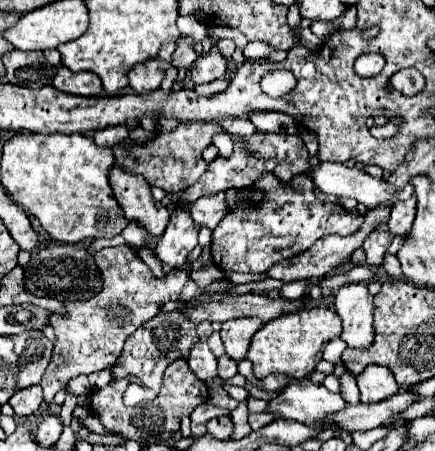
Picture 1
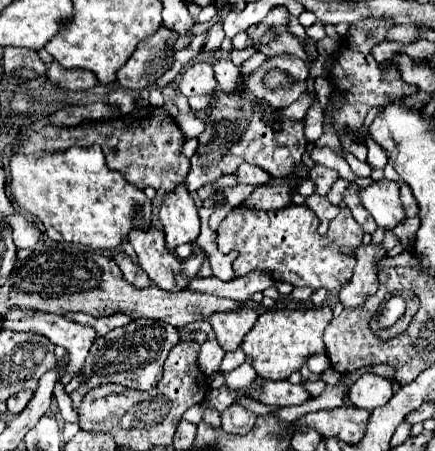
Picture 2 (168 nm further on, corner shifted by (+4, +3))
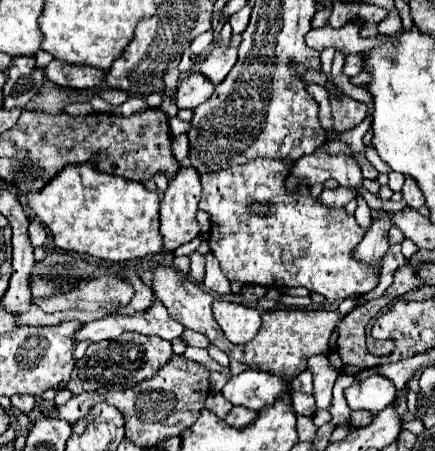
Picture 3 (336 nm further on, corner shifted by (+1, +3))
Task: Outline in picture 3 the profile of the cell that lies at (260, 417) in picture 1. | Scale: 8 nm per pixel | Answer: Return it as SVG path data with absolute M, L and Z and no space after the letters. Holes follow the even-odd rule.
M234 406L234 408L228 412L228 416L226 416L226 422L228 422L232 428L238 428L238 430L242 430L242 428L250 426L250 424L252 424L256 418L258 418L258 412L252 412L252 410L248 410L248 408Z

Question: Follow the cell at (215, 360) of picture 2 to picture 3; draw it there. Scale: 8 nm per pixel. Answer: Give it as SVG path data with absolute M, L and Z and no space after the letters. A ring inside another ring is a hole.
M184 330L182 338L184 338L184 342L186 342L188 346L198 346L198 348L210 348L210 346L212 346L212 342L210 342L204 334L194 332L194 330Z

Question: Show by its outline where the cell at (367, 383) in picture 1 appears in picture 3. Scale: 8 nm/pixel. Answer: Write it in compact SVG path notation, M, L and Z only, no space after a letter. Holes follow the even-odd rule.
M374 374L366 380L354 382L350 388L346 388L344 396L352 410L368 410L376 414L396 400L396 388L388 378Z

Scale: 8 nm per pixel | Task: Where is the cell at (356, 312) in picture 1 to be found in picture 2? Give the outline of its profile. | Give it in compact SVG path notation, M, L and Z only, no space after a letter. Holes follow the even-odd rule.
M359 244L357 248L343 248L343 254L351 254L357 260L353 278L339 292L343 306L353 308L377 292L377 264L387 256L387 250L383 244Z

